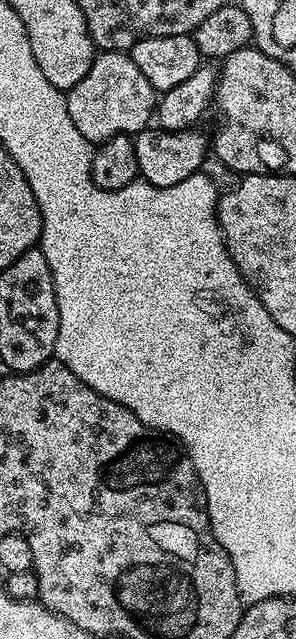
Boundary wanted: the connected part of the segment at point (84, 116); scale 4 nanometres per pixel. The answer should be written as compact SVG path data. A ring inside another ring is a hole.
M107 50L95 57L92 68L88 68L88 76L80 80L66 94L68 116L72 116L72 124L91 144L107 142L117 134L131 136L151 125L156 114L156 92L152 84L136 68L129 53Z

